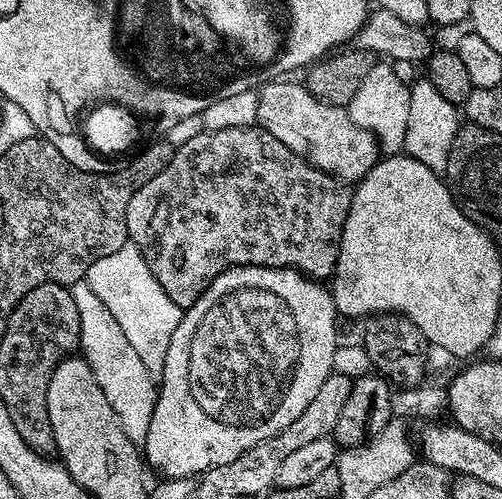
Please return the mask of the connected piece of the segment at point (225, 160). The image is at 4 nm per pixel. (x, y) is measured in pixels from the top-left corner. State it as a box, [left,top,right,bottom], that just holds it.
[128,125,350,310]

